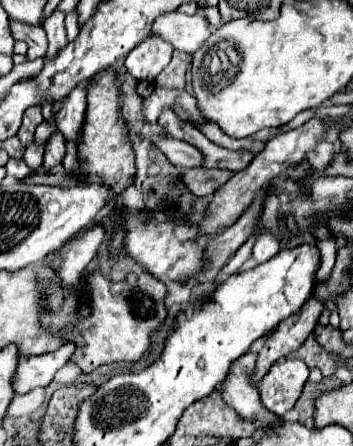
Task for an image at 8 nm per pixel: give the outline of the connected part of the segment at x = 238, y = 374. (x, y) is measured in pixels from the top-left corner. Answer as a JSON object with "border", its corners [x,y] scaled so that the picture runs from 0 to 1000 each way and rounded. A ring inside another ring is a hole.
{"border":[[[703,787],[691,796],[680,796],[646,832],[646,845],[635,854],[635,872],[629,872],[629,895],[669,917],[674,930],[686,935],[714,935],[725,930],[725,957],[742,962],[742,953],[771,957],[782,948],[782,930],[759,926],[759,917],[748,917],[731,872],[720,872],[720,863],[708,859],[708,841],[714,827],[725,818],[725,791]]]}

